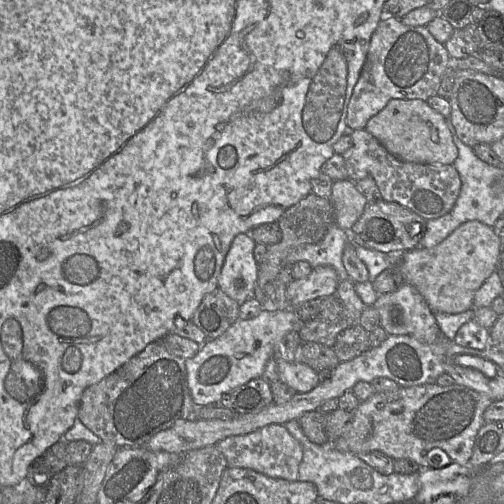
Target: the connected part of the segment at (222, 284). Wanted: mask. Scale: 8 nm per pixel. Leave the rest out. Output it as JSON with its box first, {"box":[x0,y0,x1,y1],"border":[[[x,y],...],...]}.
{"box":[218,232,258,305],"border":[[[247,232],[232,241],[219,276],[218,287],[240,305],[254,297],[258,264],[254,258],[255,241]]]}

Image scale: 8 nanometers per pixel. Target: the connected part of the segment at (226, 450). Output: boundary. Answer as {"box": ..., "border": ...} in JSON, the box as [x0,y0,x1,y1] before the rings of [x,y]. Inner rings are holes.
{"box":[215,424,303,481],"border":[[[270,424],[245,435],[229,436],[215,445],[227,460],[228,467],[247,468],[271,478],[297,481],[299,465],[303,457],[303,448],[283,424]]]}

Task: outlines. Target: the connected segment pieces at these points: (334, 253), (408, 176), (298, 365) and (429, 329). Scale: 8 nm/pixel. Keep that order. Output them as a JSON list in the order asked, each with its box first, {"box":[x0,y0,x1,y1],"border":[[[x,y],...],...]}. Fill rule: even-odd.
[{"box":[286,224,350,283],"border":[[[334,224],[319,243],[301,246],[289,253],[286,265],[301,260],[307,261],[312,268],[330,266],[338,275],[338,283],[350,279],[342,261],[343,250],[348,242],[347,232]]]},{"box":[342,126,461,220],"border":[[[347,126],[353,144],[342,156],[349,180],[357,182],[372,177],[382,199],[396,202],[425,220],[436,219],[451,211],[459,196],[461,179],[453,165],[430,165],[402,161],[391,153],[366,129],[352,130]]]},{"box":[277,361,319,393],"border":[[[277,361],[279,380],[290,386],[297,393],[306,393],[319,383],[318,372],[299,361]]]},{"box":[373,282,442,344],"border":[[[406,282],[394,292],[378,295],[373,306],[388,335],[409,335],[433,344],[442,334],[424,298]]]}]

